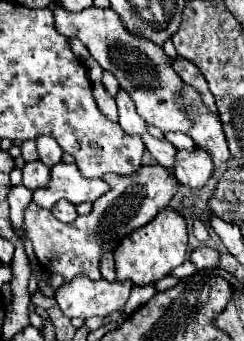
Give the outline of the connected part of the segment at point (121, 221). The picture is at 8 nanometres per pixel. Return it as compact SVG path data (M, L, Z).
M160 164L142 166L136 174L132 174L132 178L108 176L106 182L110 184L108 194L94 202L90 214L78 216L74 222L60 222L50 210L44 210L34 202L28 204L24 214L24 230L34 244L34 252L42 270L60 274L64 282L70 282L76 276L100 280L102 254L114 252L124 236L152 222L152 218L156 218L156 214L168 206L170 198L178 190L178 182L170 178L168 170Z

